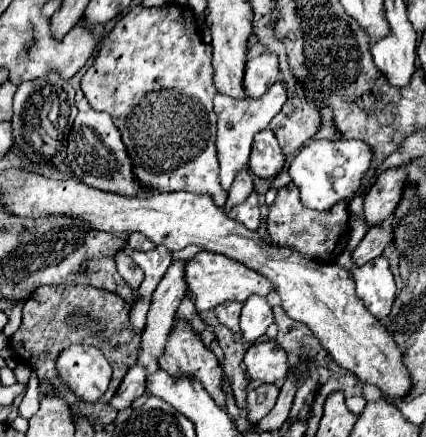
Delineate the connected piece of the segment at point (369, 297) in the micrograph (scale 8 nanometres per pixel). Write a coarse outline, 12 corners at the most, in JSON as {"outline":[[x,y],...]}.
{"outline":[[345,249],[335,261],[356,281],[364,307],[384,319],[394,303],[386,257],[354,265]]}

